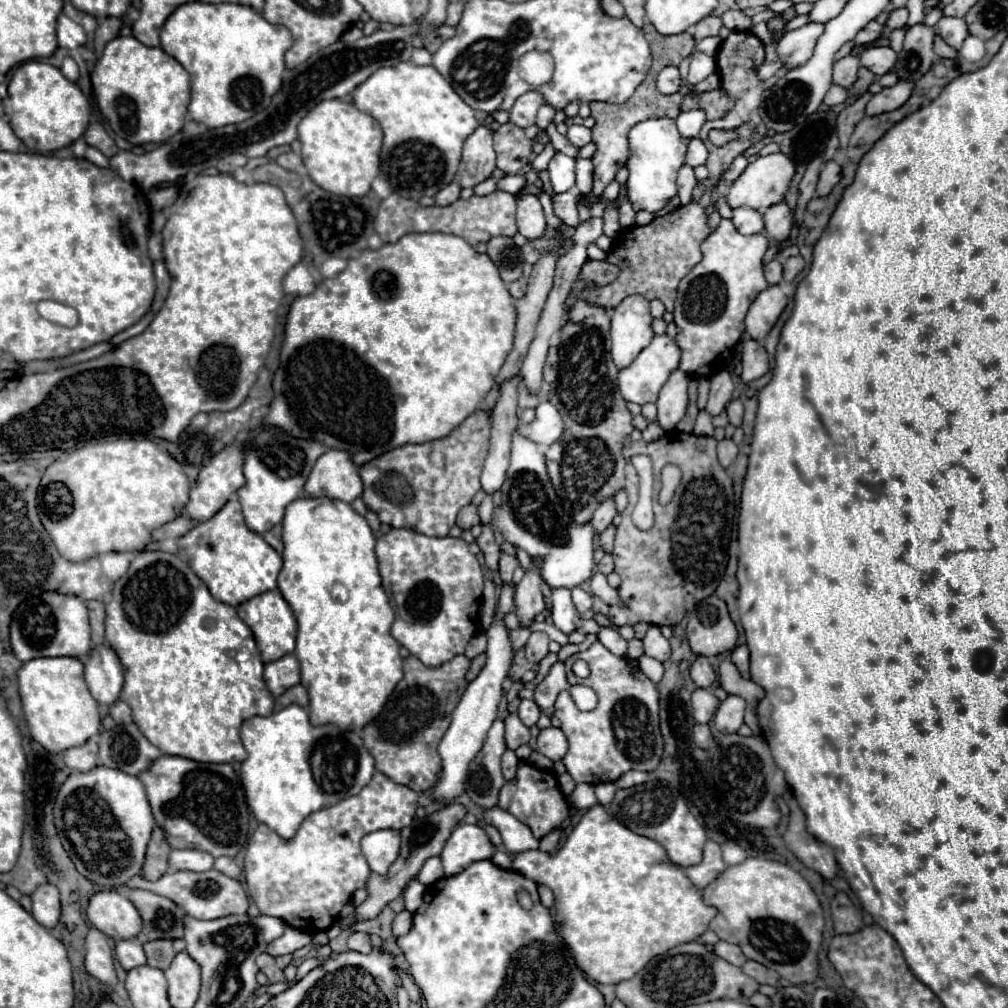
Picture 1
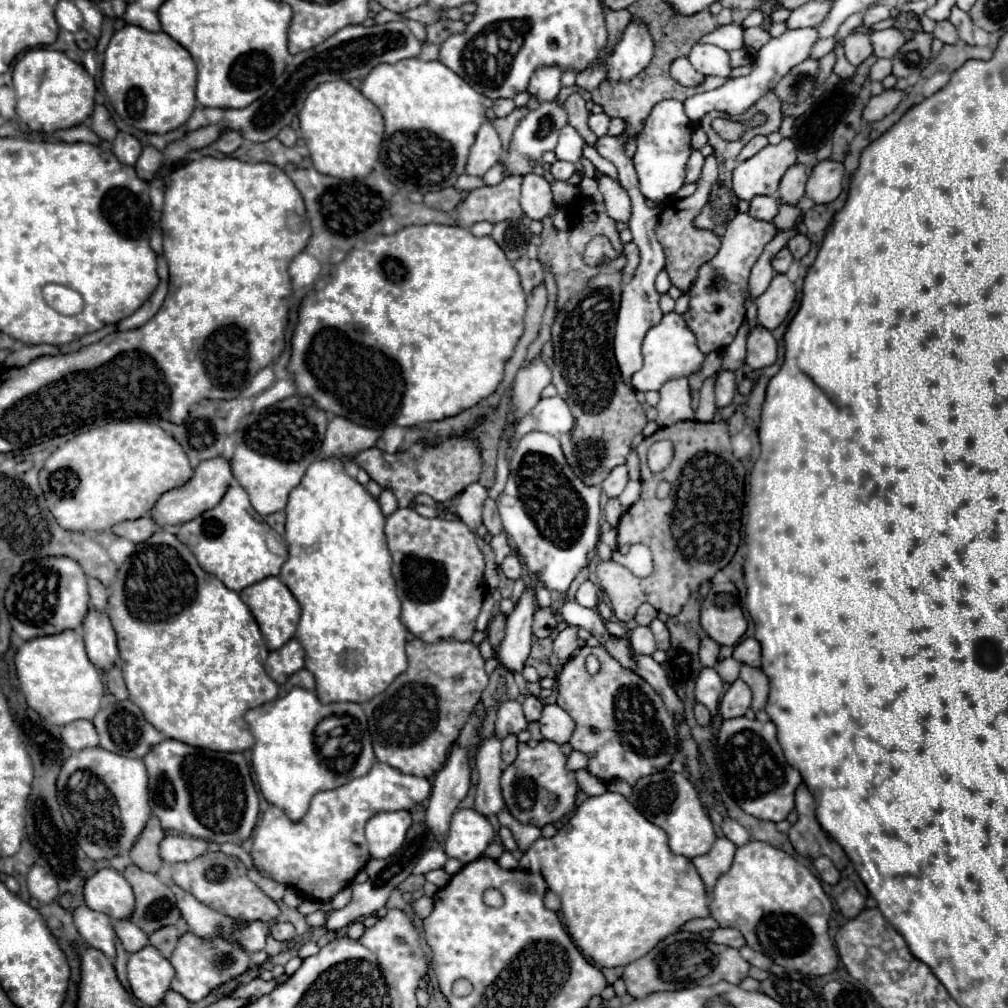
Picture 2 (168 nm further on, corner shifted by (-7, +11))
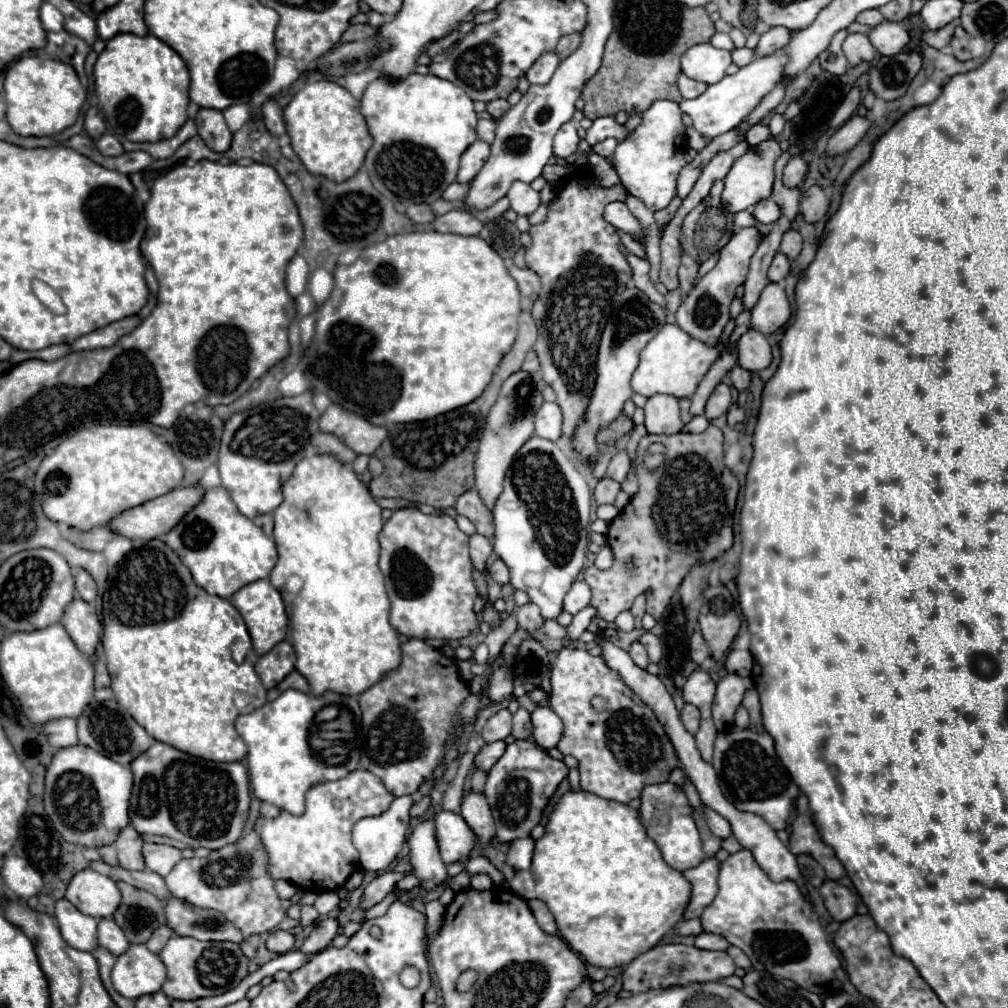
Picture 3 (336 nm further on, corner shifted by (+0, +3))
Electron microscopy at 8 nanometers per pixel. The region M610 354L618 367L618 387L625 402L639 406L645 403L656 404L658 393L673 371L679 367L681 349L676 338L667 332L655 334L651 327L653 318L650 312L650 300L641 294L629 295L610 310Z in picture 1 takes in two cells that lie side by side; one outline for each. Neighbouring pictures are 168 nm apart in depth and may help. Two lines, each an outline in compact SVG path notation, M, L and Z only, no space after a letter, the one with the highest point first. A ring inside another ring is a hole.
M641 294L629 295L609 312L610 354L618 370L623 370L656 335L651 327L654 317L650 312L650 300Z
M667 332L654 335L651 343L637 355L633 363L629 364L626 369L619 370L618 387L625 402L633 402L639 406L645 403L656 404L660 389L665 385L671 373L679 367L681 355L676 338L668 335Z

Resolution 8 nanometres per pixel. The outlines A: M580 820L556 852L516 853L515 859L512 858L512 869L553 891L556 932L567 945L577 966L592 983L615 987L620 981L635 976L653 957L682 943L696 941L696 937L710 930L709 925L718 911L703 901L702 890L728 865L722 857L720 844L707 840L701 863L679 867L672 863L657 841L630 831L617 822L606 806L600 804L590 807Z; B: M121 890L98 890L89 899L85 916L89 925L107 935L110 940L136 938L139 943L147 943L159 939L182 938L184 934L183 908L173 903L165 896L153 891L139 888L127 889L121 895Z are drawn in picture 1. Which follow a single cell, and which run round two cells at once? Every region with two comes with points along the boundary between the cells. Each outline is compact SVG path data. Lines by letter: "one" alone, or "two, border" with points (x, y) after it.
A: two, border (685, 868), (684, 873), (686, 876), (701, 890)
B: two, border (126, 894), (141, 919), (141, 928), (136, 937)

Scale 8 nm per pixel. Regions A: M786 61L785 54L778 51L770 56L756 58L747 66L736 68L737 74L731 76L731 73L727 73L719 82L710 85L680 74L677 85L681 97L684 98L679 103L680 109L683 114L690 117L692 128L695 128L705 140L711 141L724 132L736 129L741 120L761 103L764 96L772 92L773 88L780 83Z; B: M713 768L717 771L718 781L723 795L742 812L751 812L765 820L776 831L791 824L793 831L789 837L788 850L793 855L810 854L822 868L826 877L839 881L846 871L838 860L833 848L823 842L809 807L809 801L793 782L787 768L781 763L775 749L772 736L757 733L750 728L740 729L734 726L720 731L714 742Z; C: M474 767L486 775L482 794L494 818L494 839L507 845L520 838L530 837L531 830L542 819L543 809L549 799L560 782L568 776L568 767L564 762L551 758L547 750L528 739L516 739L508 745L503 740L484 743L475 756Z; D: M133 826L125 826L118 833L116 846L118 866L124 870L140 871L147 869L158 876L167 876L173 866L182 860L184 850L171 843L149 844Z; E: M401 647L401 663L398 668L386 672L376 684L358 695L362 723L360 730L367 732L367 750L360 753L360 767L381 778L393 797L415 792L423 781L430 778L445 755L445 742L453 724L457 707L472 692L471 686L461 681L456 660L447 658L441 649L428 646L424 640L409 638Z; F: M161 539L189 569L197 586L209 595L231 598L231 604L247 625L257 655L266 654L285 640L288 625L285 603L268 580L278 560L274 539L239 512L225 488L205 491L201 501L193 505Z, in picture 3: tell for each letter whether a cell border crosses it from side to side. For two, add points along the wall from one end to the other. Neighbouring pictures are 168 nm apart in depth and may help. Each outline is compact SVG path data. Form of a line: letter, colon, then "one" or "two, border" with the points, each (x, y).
A: two, border (708, 85), (696, 97), (684, 99)
B: two, border (800, 793), (795, 799), (791, 823)
C: two, border (508, 745), (496, 760), (484, 773)
D: two, border (146, 841), (141, 846), (142, 860), (146, 868)
E: one
F: two, border (267, 578), (256, 579), (246, 583), (231, 597)

